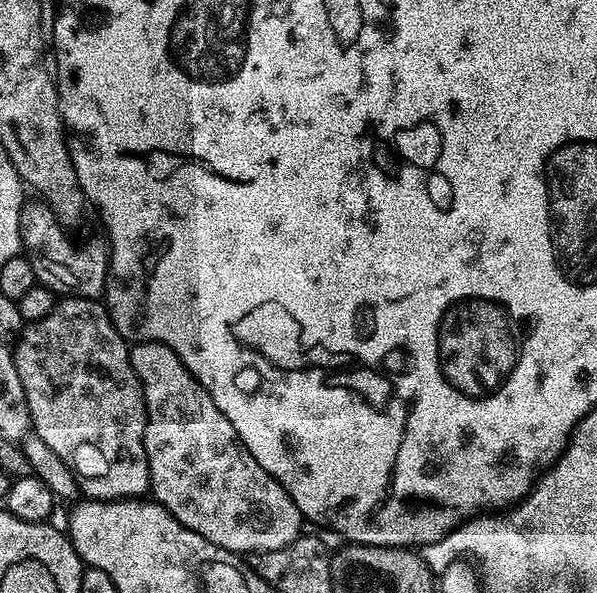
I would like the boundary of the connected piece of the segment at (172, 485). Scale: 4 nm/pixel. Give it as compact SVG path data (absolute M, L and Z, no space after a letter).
M138 342L130 349L131 368L139 376L145 393L145 451L149 482L154 499L191 532L211 540L224 550L248 556L254 552L278 550L302 537L303 519L295 500L261 467L259 460L239 440L231 420L215 408L215 400L195 380L183 360L162 342Z

